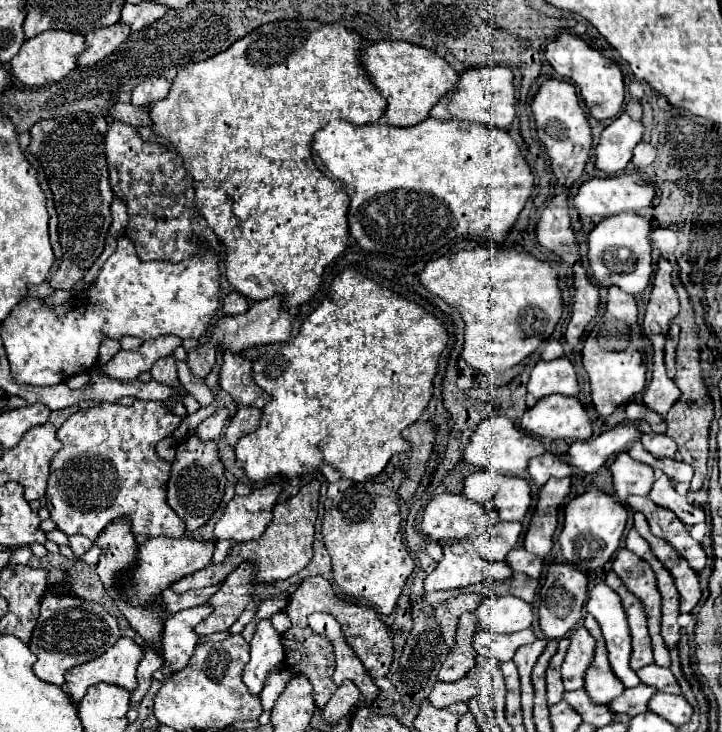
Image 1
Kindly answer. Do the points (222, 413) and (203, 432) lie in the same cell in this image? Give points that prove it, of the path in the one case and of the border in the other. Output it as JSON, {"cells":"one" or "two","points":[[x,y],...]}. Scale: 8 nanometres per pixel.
{"cells":"one","points":[[207,433]]}

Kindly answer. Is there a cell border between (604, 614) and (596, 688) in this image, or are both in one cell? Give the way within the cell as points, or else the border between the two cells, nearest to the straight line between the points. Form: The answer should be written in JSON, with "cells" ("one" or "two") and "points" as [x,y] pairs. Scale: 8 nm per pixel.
{"cells":"two","points":[[585,613],[589,613],[599,623],[607,649],[608,665],[612,673],[623,683],[625,688]]}

